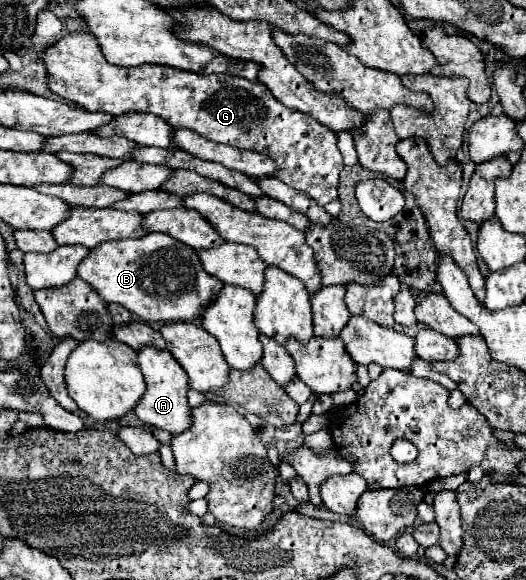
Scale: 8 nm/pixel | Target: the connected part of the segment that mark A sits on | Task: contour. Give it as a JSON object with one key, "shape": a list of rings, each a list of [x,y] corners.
{"shape":[[[144,346],[138,350],[138,366],[144,374],[146,392],[142,394],[142,398],[134,406],[136,416],[144,424],[164,428],[170,434],[184,432],[192,424],[192,412],[188,406],[188,398],[186,398],[188,380],[186,380],[186,372],[182,370],[182,366],[174,360],[174,356],[168,350],[160,350],[154,346]]]}

